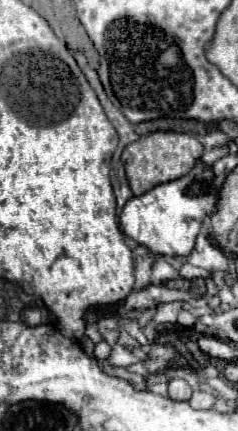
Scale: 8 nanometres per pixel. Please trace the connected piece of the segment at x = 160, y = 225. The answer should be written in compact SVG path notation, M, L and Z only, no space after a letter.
M197 161L187 175L157 185L139 197L131 197L123 207L119 219L125 235L137 241L139 245L145 245L151 253L187 257L195 247L195 239L201 231L203 219L217 209L217 203L219 189L215 187L213 167L203 161Z

